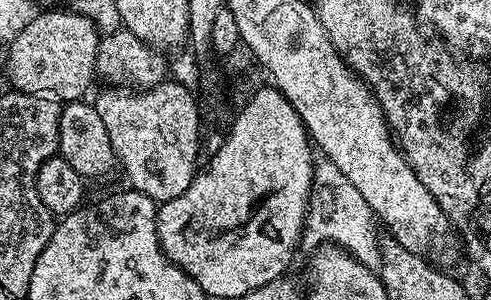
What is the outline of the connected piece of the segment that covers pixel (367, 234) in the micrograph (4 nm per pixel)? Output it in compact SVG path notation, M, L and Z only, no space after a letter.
M326 159L314 162L312 171L312 187L307 218L303 225L301 245L307 251L335 246L354 257L359 264L372 271L378 270L381 252L380 226L377 224L375 212L365 203L361 191L345 179L341 167Z

